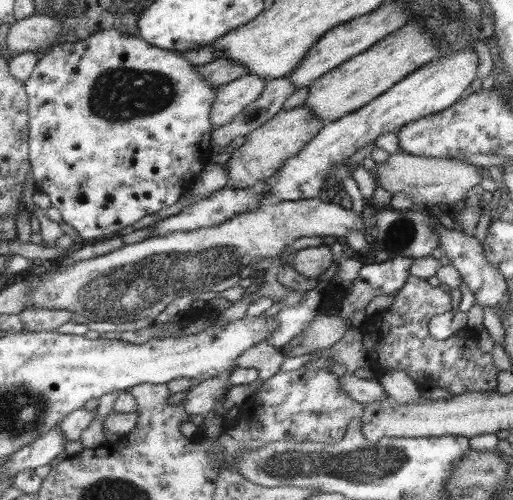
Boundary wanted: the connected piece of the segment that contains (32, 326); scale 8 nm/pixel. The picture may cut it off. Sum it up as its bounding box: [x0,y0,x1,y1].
[19,308,73,331]

